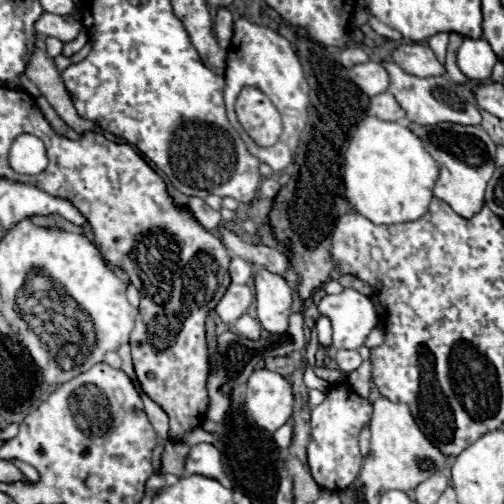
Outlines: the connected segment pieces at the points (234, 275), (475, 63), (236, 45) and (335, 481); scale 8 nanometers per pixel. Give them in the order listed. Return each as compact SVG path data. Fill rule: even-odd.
M232 258L230 262L230 278L234 284L250 284L252 280L252 264L242 258Z
M466 38L458 48L458 68L474 82L486 82L492 74L496 64L496 54L492 52L490 44L480 38L472 40Z
M241 17L234 23L234 36L232 36L232 44L230 44L228 58L226 58L224 78L226 78L224 102L226 102L226 114L228 114L230 124L240 132L244 144L260 162L268 164L274 172L282 172L294 158L294 152L296 152L296 146L300 140L300 132L306 126L306 108L308 108L308 94L304 88L306 86L304 72L302 72L300 60L298 60L292 44L286 38L282 38L276 30L252 24L246 17ZM244 86L252 86L252 88L258 88L260 92L264 92L272 100L272 104L280 110L280 114L286 116L286 118L282 118L284 130L280 134L280 140L270 148L260 148L258 144L252 144L250 136L244 132L244 128L240 128L240 122L234 112L234 102Z
M332 386L326 400L312 410L312 436L308 444L308 466L316 484L324 490L344 490L358 476L362 466L362 454L358 446L358 434L364 424L370 422L372 406L360 398L350 386Z

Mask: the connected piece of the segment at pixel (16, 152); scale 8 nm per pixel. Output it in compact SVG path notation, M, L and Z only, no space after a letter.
M20 134L10 146L8 162L18 174L40 174L48 164L46 148L40 138L32 134Z

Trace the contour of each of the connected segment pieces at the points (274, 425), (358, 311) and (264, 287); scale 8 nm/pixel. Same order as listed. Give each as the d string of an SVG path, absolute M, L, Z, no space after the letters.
M254 370L246 388L244 412L262 430L276 432L292 418L294 394L288 380L270 370Z
M346 288L334 296L324 296L318 310L332 322L334 348L360 348L370 330L378 324L378 314L372 300L352 288Z
M258 268L254 276L254 286L260 324L272 334L286 332L288 316L294 304L294 294L288 282L280 274L274 274L266 268Z

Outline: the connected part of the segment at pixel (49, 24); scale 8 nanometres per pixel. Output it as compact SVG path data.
M44 12L36 24L36 34L40 36L54 36L62 42L70 42L78 36L78 32L82 30L82 24L76 20L70 20L68 16L56 16L56 14L48 14Z

